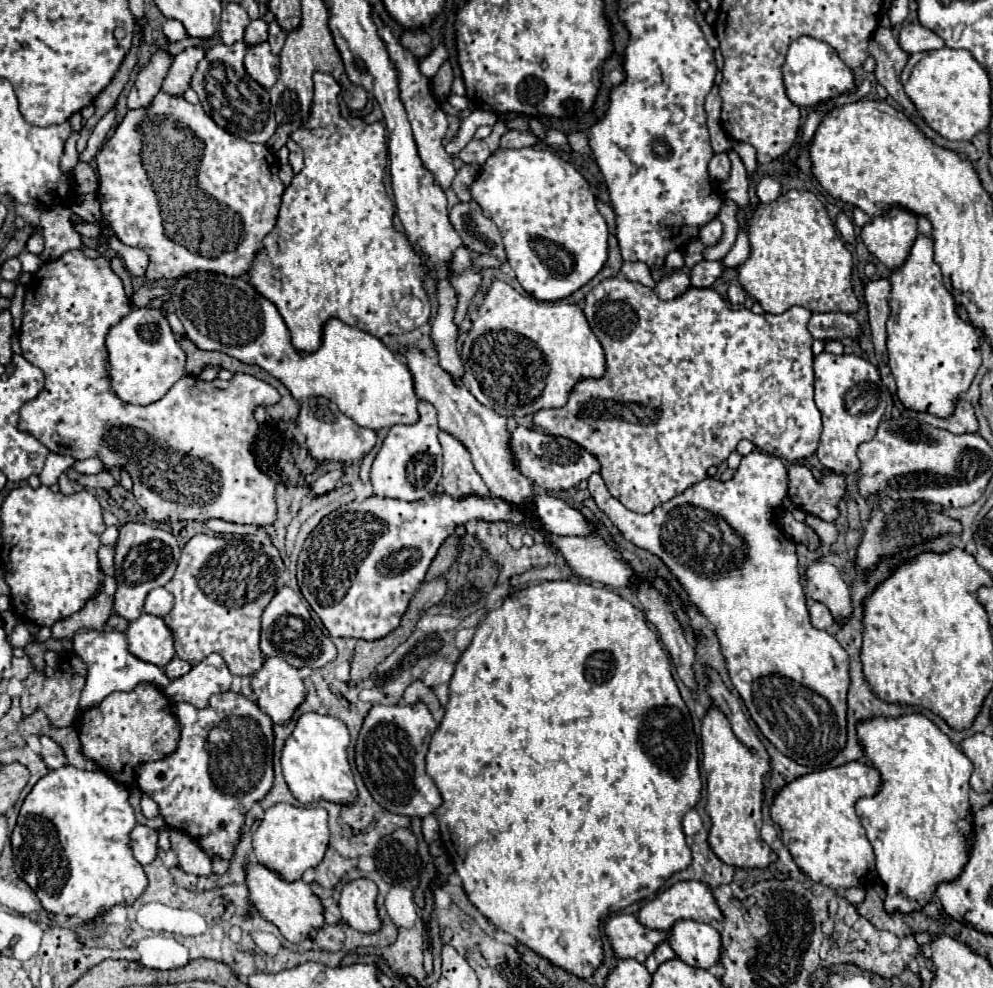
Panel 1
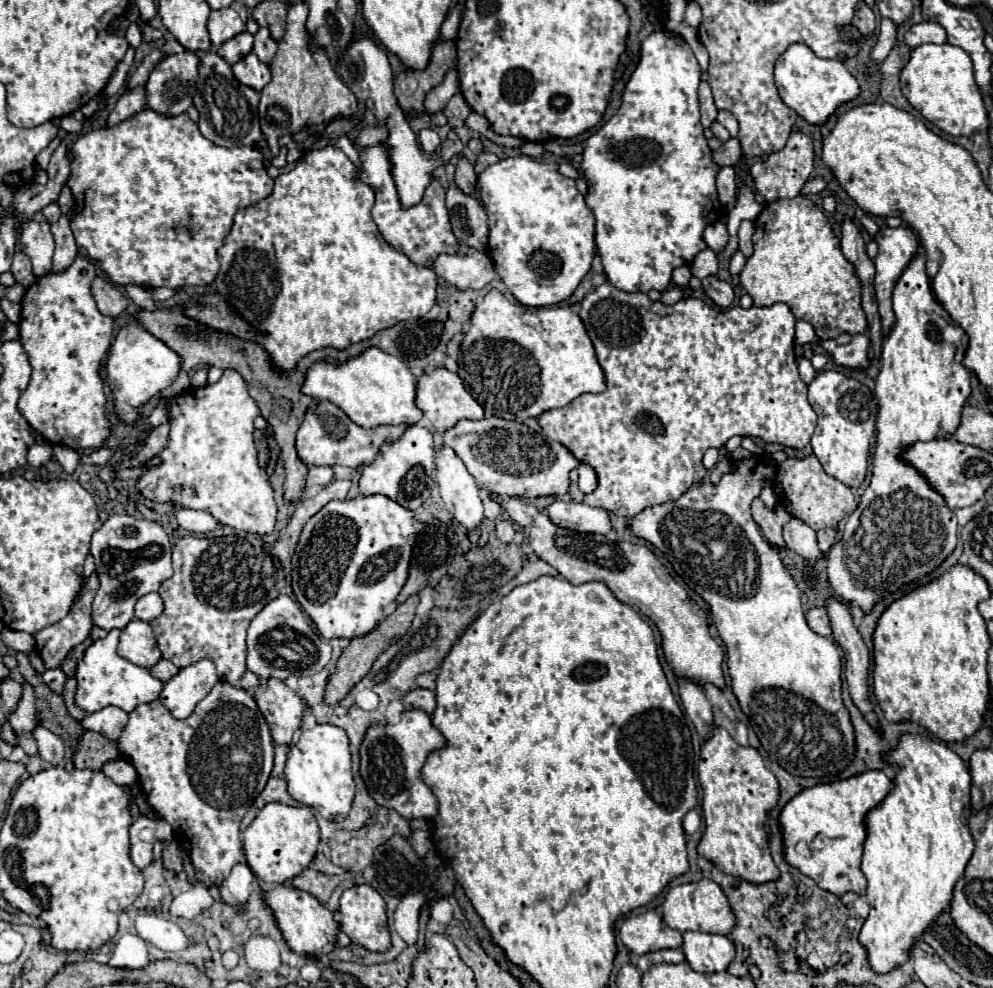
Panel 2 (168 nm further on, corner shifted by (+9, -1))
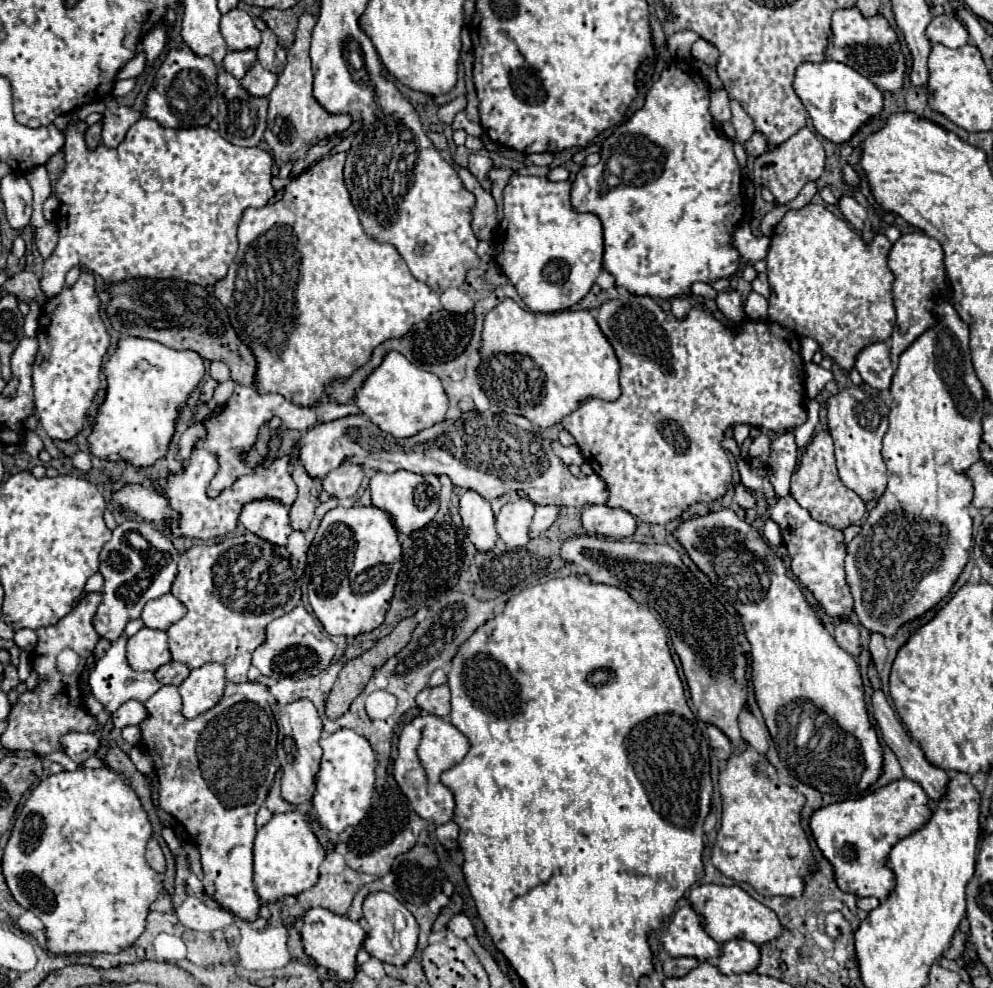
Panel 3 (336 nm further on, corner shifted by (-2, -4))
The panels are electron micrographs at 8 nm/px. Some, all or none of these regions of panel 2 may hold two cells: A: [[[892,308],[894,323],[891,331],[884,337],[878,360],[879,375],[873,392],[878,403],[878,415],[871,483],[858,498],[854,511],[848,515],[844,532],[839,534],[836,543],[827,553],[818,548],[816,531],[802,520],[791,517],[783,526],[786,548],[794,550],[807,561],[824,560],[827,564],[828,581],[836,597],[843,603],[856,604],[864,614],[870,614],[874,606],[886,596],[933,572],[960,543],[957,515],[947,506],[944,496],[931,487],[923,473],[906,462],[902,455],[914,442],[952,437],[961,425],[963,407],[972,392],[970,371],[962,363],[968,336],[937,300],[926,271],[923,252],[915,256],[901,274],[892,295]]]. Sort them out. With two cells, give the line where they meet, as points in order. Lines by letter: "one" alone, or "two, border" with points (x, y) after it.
A: one

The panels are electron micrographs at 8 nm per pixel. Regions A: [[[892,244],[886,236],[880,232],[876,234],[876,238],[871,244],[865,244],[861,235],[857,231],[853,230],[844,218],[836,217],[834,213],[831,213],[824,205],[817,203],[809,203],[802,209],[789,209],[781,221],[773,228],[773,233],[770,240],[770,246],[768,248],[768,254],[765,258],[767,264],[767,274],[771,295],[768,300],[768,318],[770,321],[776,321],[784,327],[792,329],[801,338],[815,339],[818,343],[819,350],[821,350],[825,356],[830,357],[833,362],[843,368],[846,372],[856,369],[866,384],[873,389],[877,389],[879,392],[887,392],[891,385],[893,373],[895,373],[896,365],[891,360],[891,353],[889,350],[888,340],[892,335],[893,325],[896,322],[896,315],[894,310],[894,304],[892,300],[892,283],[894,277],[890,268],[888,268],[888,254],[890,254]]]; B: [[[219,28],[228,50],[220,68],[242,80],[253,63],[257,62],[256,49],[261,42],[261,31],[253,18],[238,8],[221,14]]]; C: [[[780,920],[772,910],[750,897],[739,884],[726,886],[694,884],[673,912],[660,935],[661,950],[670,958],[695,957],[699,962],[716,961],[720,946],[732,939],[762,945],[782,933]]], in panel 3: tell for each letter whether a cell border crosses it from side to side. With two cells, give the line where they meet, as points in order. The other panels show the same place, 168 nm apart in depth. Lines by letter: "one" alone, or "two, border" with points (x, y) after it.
A: two, border (887, 342), (876, 341), (865, 345), (855, 355), (854, 366)
B: two, border (255, 49), (241, 50), (228, 50)
C: two, border (685, 899), (699, 916), (703, 929), (720, 944)

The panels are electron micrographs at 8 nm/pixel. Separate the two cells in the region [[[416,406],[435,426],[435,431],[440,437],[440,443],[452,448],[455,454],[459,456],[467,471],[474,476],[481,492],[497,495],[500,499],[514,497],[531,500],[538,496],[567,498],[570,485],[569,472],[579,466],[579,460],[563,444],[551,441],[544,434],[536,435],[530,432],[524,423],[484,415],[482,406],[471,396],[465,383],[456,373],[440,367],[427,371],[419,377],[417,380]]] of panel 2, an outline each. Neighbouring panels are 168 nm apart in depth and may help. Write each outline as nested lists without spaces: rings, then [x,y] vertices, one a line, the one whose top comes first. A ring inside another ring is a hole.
[[[443,367],[434,368],[419,377],[417,380],[416,406],[433,423],[439,437],[461,420],[484,418],[482,406],[471,396],[463,380],[456,373],[450,372]]]
[[[484,415],[479,420],[457,422],[440,436],[440,443],[455,451],[467,471],[474,476],[481,492],[497,495],[500,499],[567,498],[569,472],[579,466],[579,460],[563,444],[529,430],[524,423]]]

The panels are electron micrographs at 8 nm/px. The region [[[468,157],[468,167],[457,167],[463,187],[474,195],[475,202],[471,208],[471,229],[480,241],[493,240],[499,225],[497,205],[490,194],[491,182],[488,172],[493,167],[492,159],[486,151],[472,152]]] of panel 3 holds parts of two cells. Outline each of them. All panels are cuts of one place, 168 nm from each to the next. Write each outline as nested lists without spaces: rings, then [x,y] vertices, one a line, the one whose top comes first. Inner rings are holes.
[[[486,151],[472,152],[468,157],[468,171],[472,173],[475,179],[478,180],[481,187],[486,191],[491,191],[491,182],[488,178],[488,172],[493,167],[492,159]]]
[[[457,167],[459,179],[463,187],[474,195],[475,202],[471,208],[471,229],[480,241],[493,240],[497,225],[499,225],[497,205],[490,192],[483,189],[478,180],[468,171],[468,168]]]

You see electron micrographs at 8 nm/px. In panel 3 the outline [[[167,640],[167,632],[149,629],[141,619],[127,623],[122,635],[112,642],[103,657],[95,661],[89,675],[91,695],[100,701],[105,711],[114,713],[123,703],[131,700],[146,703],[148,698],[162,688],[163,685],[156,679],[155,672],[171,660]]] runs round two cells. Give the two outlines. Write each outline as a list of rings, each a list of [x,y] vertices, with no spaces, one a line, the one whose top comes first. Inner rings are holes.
[[[141,619],[129,621],[122,635],[112,642],[112,646],[104,653],[103,657],[95,661],[96,664],[90,672],[89,686],[92,690],[91,695],[96,697],[97,701],[100,701],[101,705],[104,706],[104,710],[108,711],[108,713],[114,713],[126,701],[134,700],[146,703],[148,698],[152,697],[163,686],[156,679],[155,672],[136,671],[130,667],[126,658],[128,639],[144,626]]]
[[[142,627],[127,641],[126,658],[132,669],[141,672],[156,672],[171,660],[168,635],[159,629]]]

